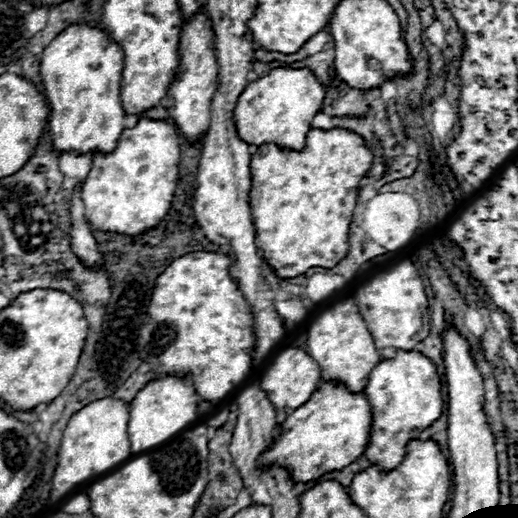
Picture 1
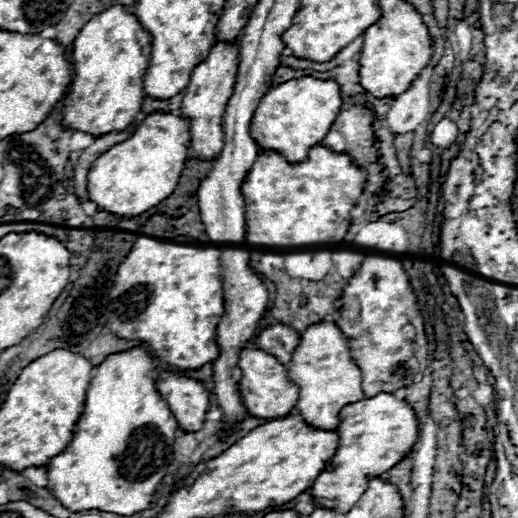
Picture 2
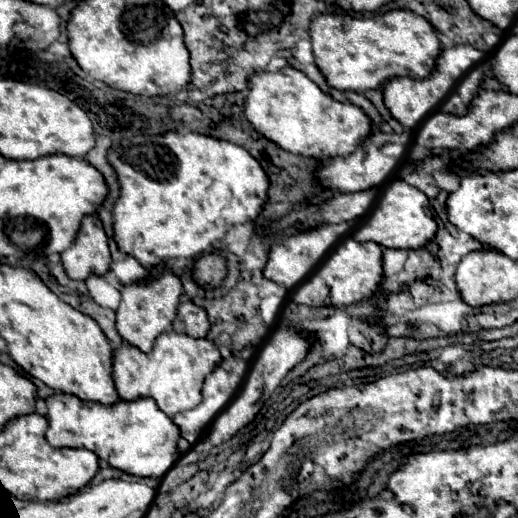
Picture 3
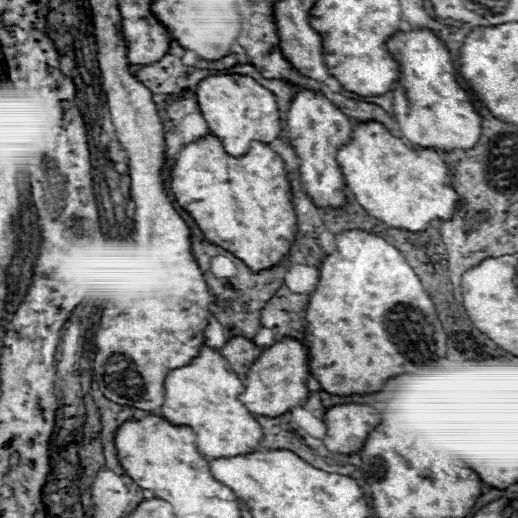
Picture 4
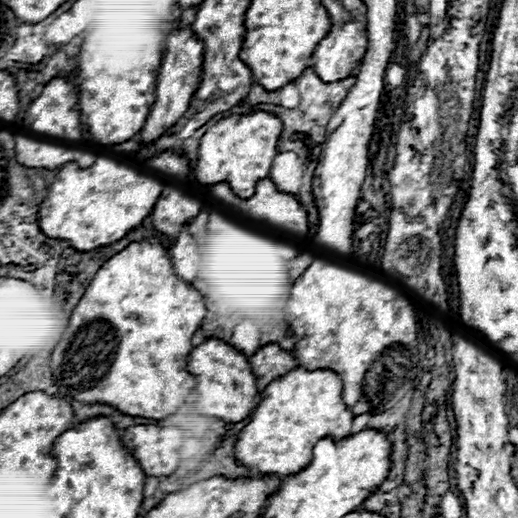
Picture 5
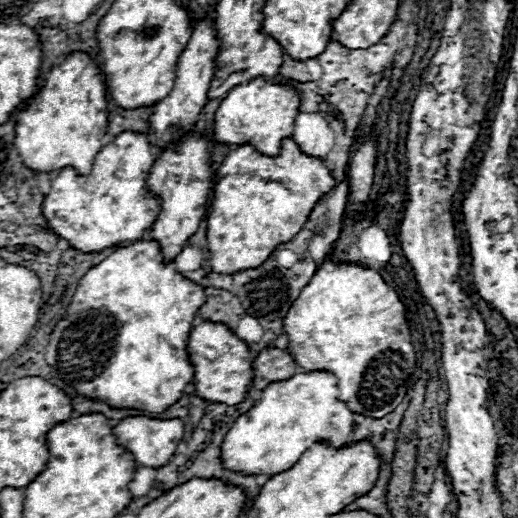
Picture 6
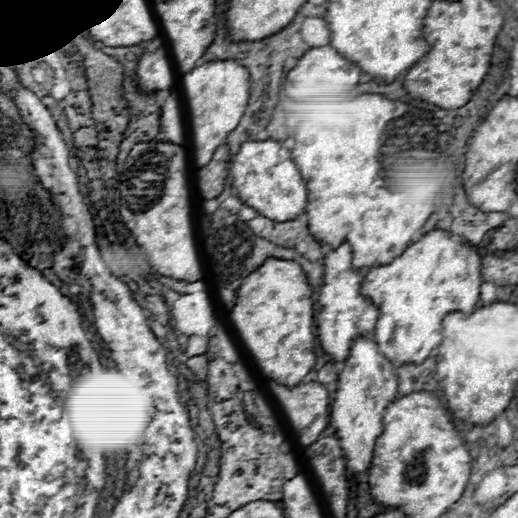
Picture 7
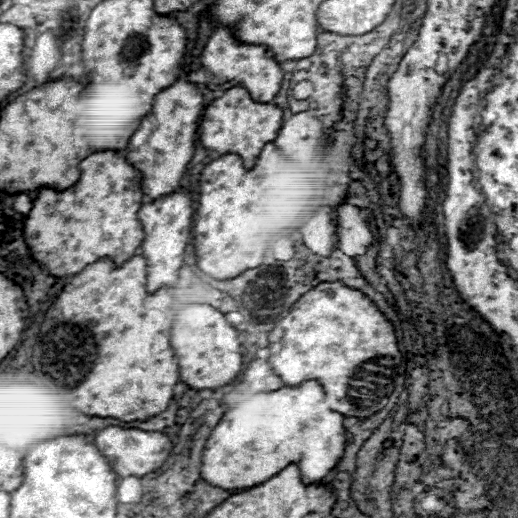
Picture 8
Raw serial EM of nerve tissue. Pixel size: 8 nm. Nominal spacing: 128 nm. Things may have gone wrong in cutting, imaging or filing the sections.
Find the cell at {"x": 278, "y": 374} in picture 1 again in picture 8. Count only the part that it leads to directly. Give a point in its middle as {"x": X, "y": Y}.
{"x": 210, "y": 353}

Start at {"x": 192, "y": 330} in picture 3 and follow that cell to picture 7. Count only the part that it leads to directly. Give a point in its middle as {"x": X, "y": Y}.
{"x": 208, "y": 179}

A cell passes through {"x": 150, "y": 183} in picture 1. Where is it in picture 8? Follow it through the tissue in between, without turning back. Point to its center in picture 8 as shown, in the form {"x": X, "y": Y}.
{"x": 67, "y": 231}

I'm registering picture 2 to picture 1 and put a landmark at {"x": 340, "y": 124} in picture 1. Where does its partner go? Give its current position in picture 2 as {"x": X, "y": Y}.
{"x": 356, "y": 143}

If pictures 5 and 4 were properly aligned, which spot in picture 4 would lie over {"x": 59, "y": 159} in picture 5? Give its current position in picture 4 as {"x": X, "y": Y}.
{"x": 448, "y": 153}

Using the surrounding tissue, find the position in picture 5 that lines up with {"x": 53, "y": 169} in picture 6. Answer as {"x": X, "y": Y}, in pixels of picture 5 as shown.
{"x": 43, "y": 177}

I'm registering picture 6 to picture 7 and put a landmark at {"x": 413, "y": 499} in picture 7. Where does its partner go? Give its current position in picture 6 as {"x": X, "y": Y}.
{"x": 151, "y": 11}

